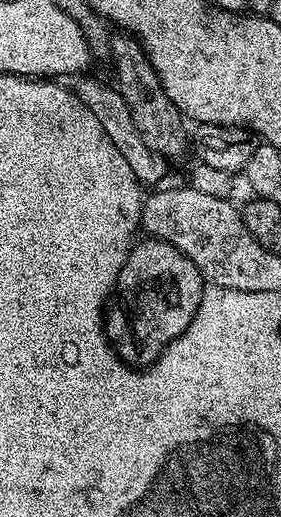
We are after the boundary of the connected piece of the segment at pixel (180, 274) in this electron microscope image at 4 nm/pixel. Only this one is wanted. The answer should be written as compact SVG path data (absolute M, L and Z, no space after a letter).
M151 236L137 241L122 264L118 279L118 294L124 301L128 322L132 325L132 338L115 339L115 353L129 368L151 366L160 359L160 353L175 338L182 336L198 312L206 283L198 268L178 248L163 238Z

